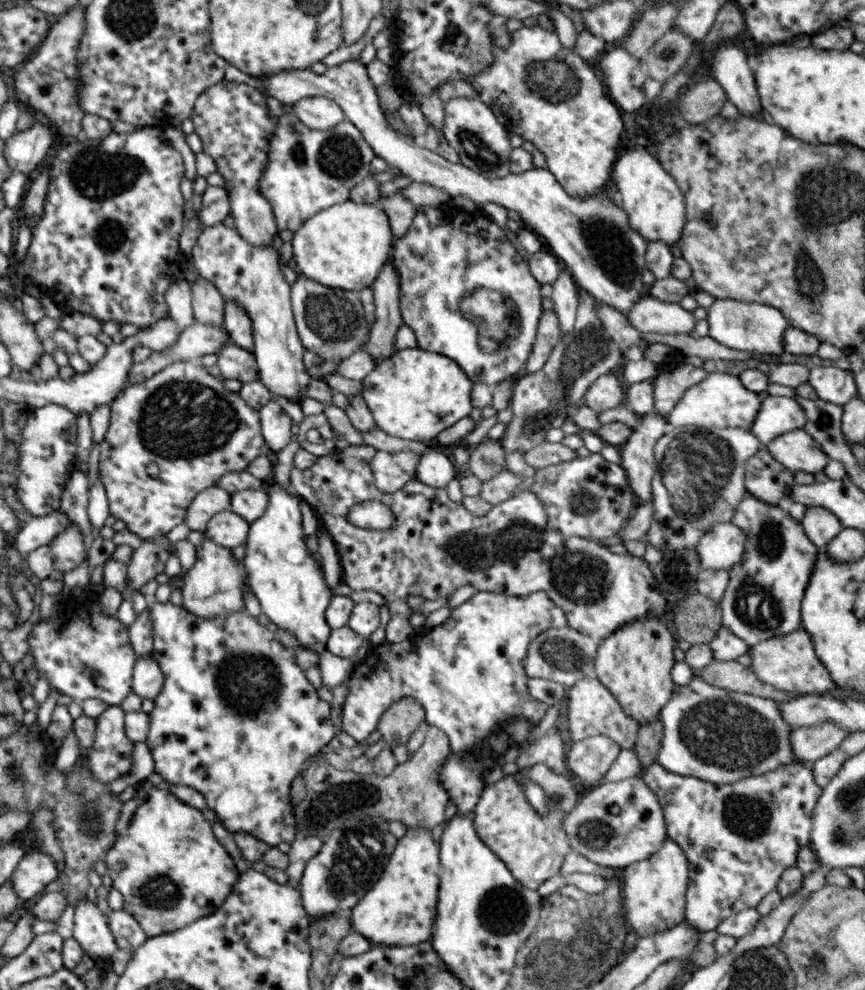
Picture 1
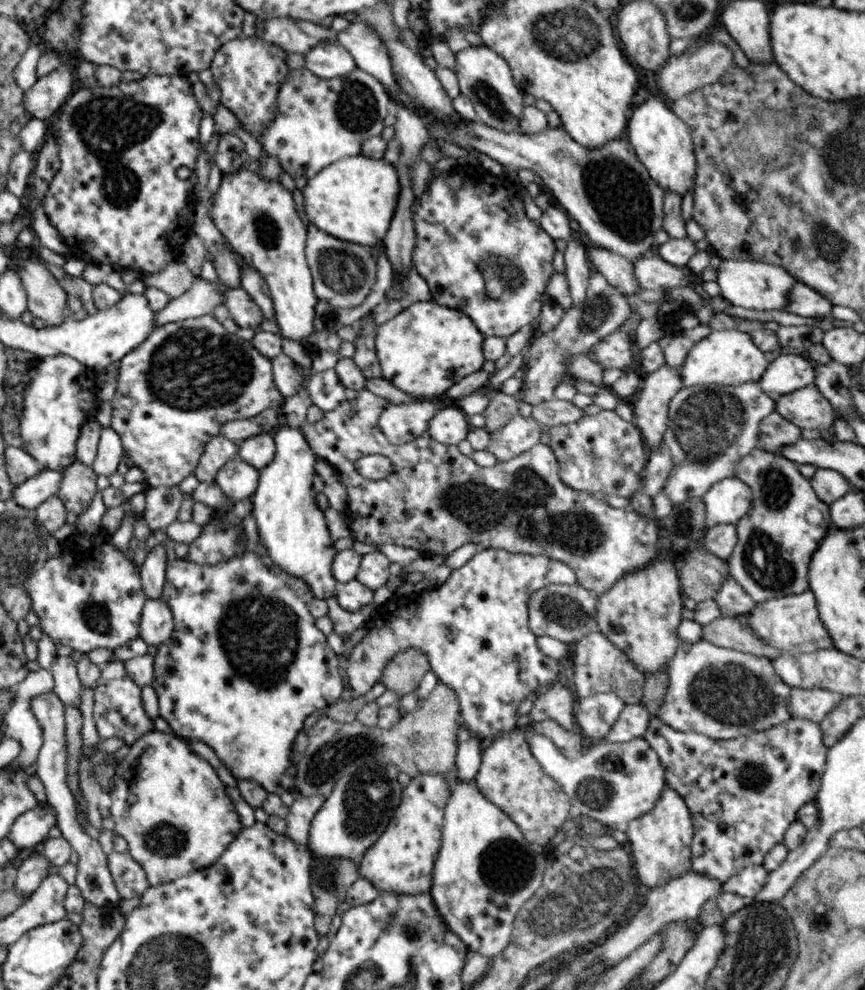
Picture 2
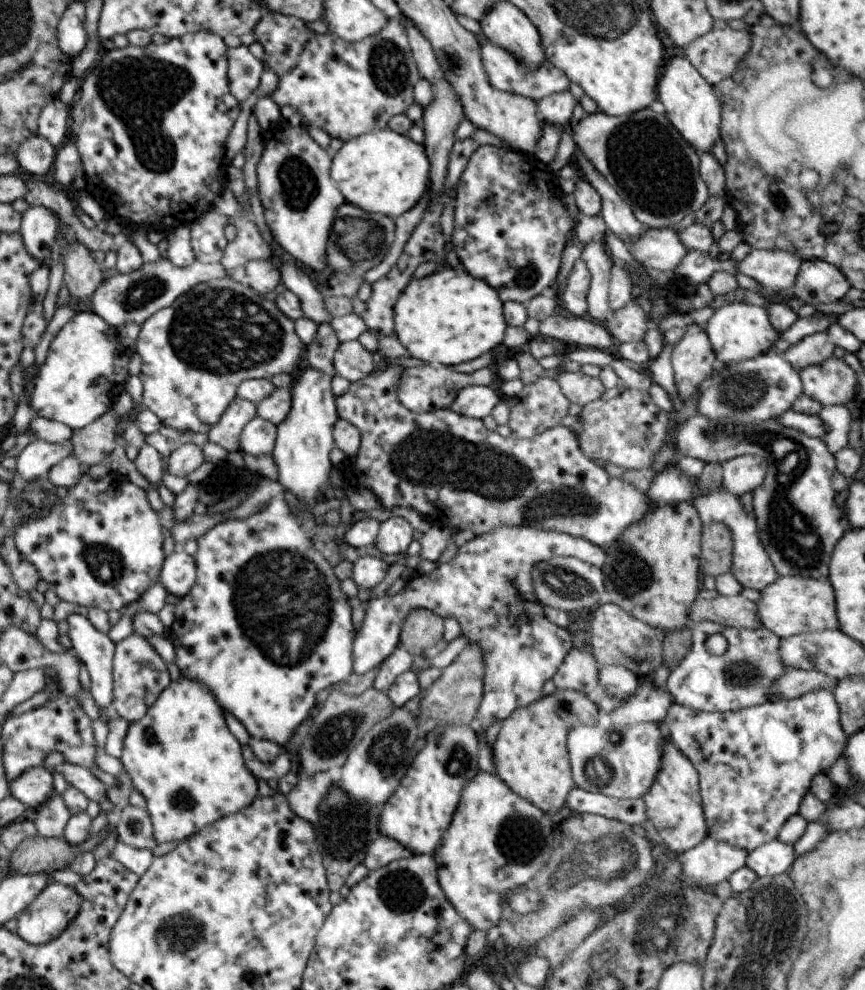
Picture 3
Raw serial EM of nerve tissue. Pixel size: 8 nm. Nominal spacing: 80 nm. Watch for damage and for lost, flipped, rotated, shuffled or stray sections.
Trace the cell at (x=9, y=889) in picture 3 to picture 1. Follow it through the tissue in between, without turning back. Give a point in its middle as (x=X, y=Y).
(x=44, y=957)

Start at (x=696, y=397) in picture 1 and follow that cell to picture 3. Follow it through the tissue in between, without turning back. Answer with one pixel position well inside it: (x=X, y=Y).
(x=738, y=332)

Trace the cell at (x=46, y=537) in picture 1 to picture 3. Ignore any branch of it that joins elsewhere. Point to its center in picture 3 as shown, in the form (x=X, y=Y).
(x=40, y=457)

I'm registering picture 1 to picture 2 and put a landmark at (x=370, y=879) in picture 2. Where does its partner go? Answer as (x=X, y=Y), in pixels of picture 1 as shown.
(x=366, y=925)

